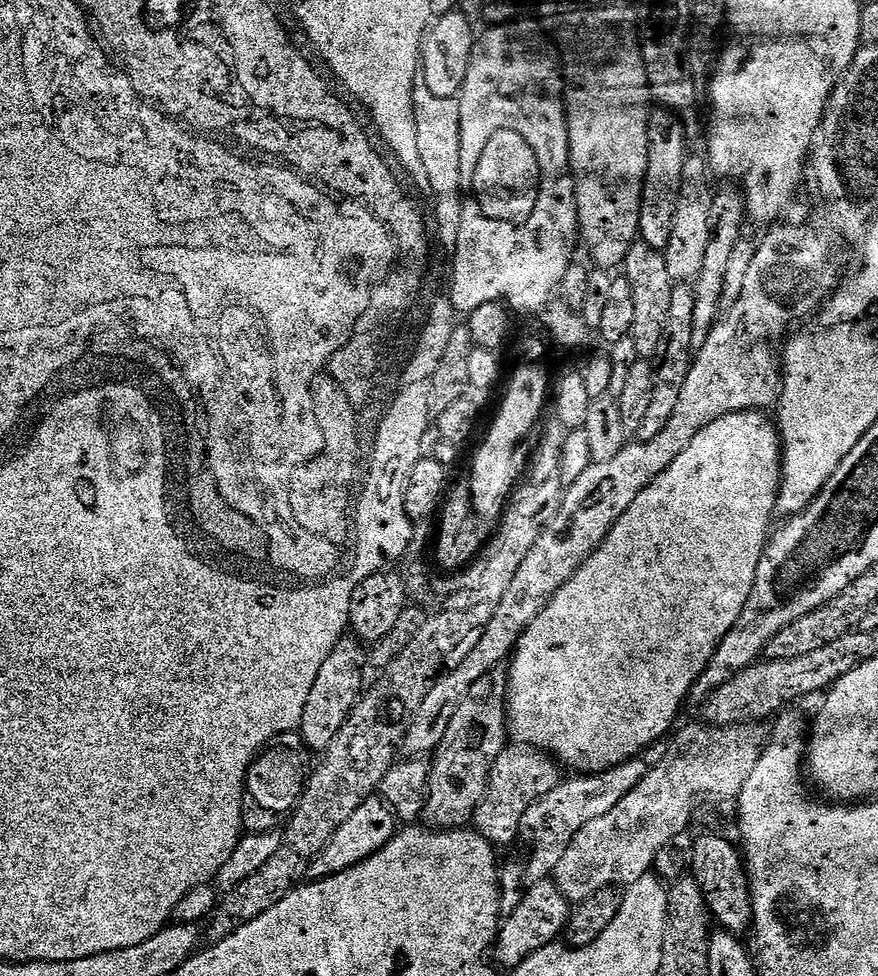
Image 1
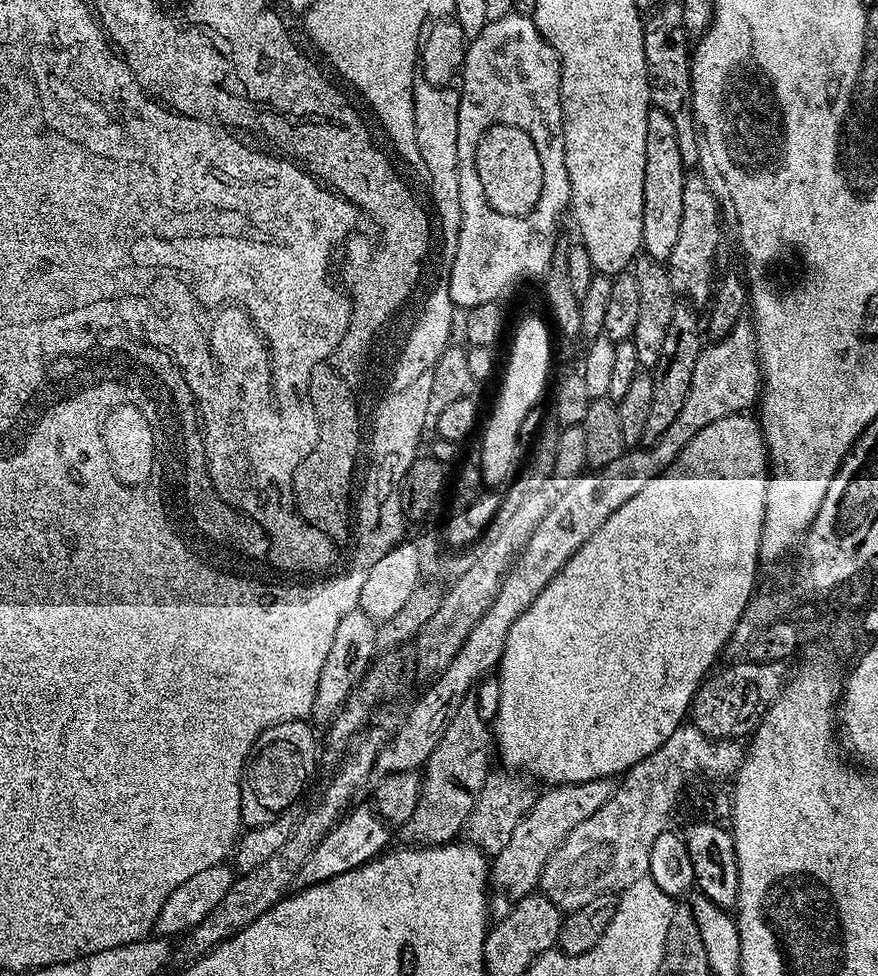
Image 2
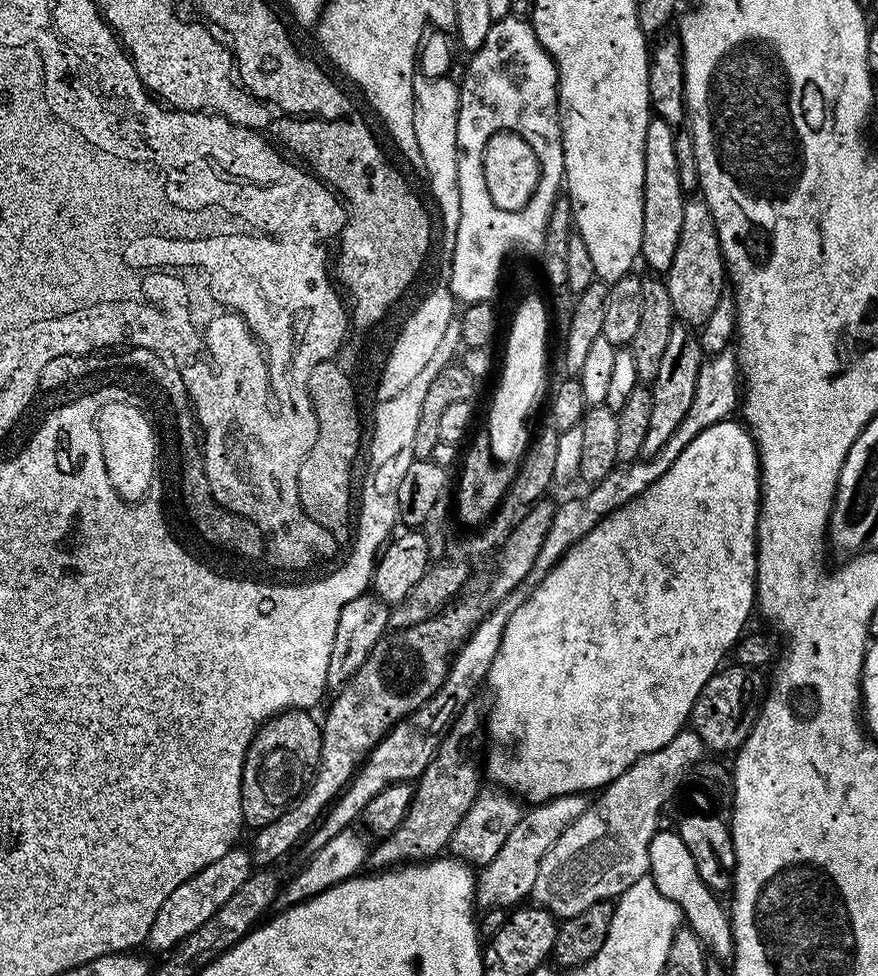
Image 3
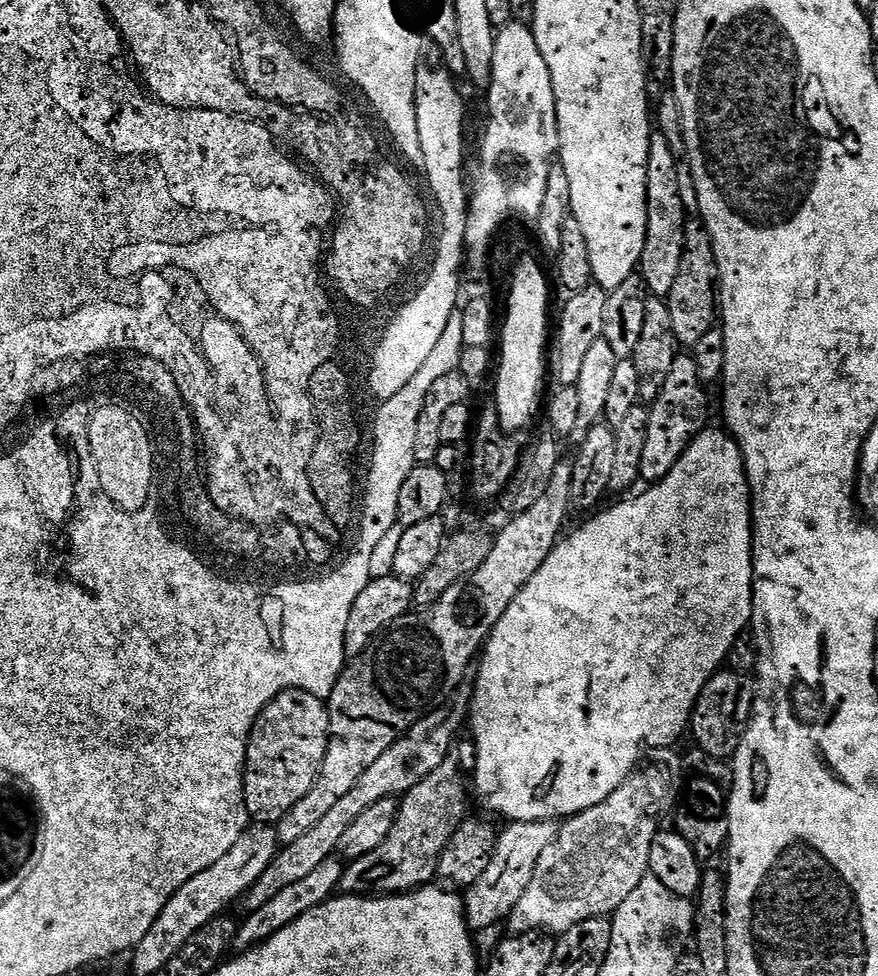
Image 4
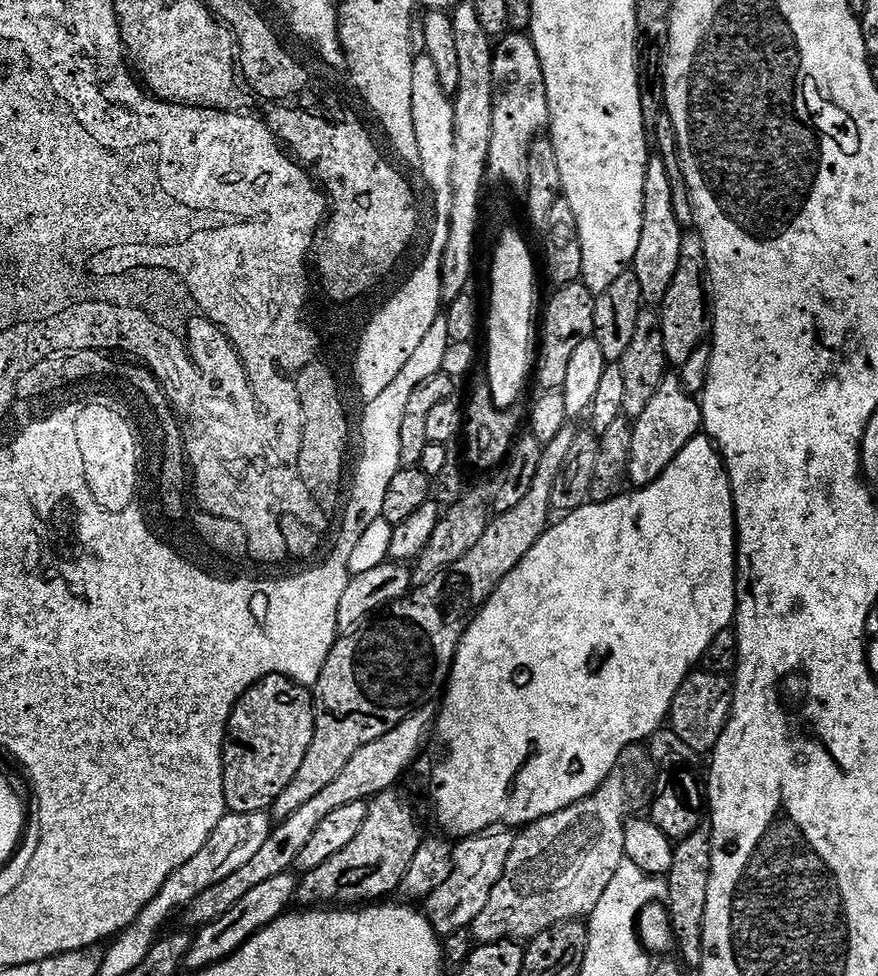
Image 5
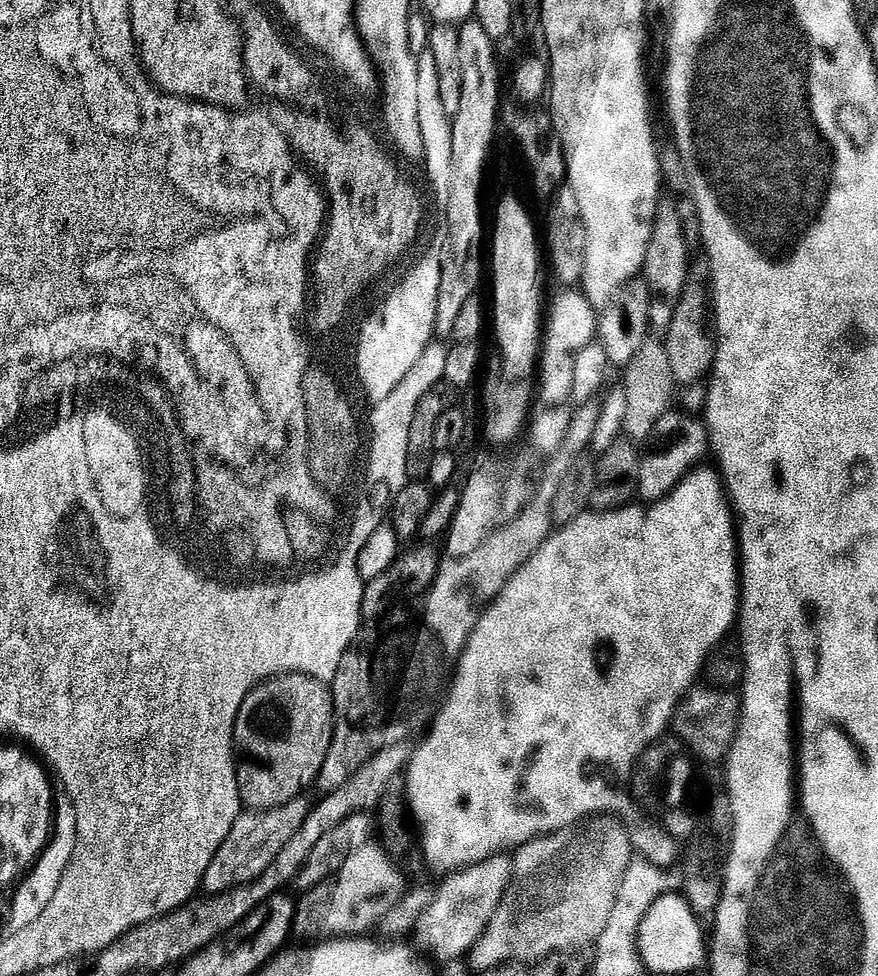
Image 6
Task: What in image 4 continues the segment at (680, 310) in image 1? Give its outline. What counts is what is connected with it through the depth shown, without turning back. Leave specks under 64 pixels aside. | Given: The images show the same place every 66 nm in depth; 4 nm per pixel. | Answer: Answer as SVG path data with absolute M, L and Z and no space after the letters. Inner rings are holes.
M678 354L666 382L656 399L651 403L640 477L648 484L664 479L681 457L687 453L689 444L703 431L706 418L705 389L698 378L697 365L693 355Z

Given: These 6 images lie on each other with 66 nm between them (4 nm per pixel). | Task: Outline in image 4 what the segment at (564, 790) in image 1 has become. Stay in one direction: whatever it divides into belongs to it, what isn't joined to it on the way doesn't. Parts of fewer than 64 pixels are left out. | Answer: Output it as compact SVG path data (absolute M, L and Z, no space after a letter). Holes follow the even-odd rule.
M551 819L523 820L507 825L505 832L501 831L496 838L496 845L489 858L489 865L476 882L466 888L462 899L464 902L464 919L468 921L469 929L479 934L496 923L507 921L514 906L526 894L526 886L530 886L530 878L534 878L534 866L538 866L538 857L542 850L550 846L556 837L557 825Z

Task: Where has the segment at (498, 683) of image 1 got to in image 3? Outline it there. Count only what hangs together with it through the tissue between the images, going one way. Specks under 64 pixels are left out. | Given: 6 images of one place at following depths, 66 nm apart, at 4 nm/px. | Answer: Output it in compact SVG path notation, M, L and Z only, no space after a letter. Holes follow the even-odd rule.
M480 702L469 704L460 713L434 762L430 762L426 774L422 774L415 785L415 796L405 820L393 833L381 839L377 848L375 845L371 849L370 864L376 867L373 869L392 870L409 862L431 862L449 847L454 832L482 791L481 756L486 748L486 721L489 715L489 709L485 705L483 708Z

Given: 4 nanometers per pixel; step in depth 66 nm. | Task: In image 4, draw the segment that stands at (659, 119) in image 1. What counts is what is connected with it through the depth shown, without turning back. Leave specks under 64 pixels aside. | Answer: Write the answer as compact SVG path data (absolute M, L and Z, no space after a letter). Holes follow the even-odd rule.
M658 130L649 138L649 160L646 166L646 246L642 246L642 258L638 275L649 289L667 290L674 286L684 253L684 192L680 189L682 174L670 154L670 142Z

